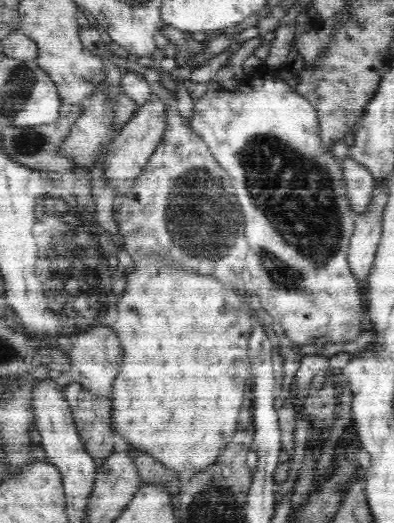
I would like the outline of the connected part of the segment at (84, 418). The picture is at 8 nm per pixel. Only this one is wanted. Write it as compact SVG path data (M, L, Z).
M78 381L69 383L63 393L86 452L94 459L104 460L115 445L110 397L91 393Z

